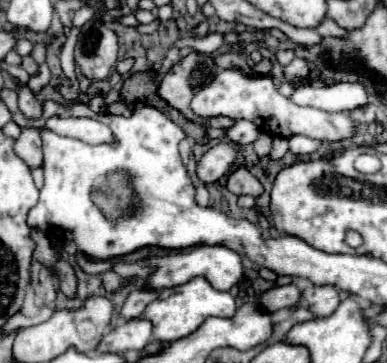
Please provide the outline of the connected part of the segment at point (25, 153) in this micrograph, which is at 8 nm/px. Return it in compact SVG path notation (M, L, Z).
M36 127L22 129L20 137L16 139L16 153L34 169L42 165L42 131Z

